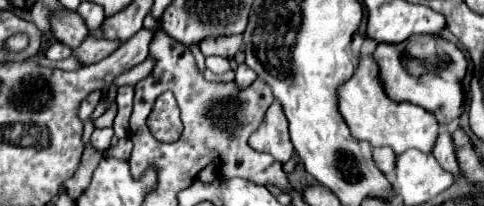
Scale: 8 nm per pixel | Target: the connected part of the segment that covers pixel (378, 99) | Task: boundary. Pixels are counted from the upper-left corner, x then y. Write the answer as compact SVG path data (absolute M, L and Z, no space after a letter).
M361 56L355 74L339 88L339 110L351 130L359 140L369 142L373 148L389 146L395 154L403 154L409 148L419 152L431 152L435 146L435 136L439 136L437 118L411 102L393 102L383 94L379 82L379 72L375 70L375 60L371 56Z

